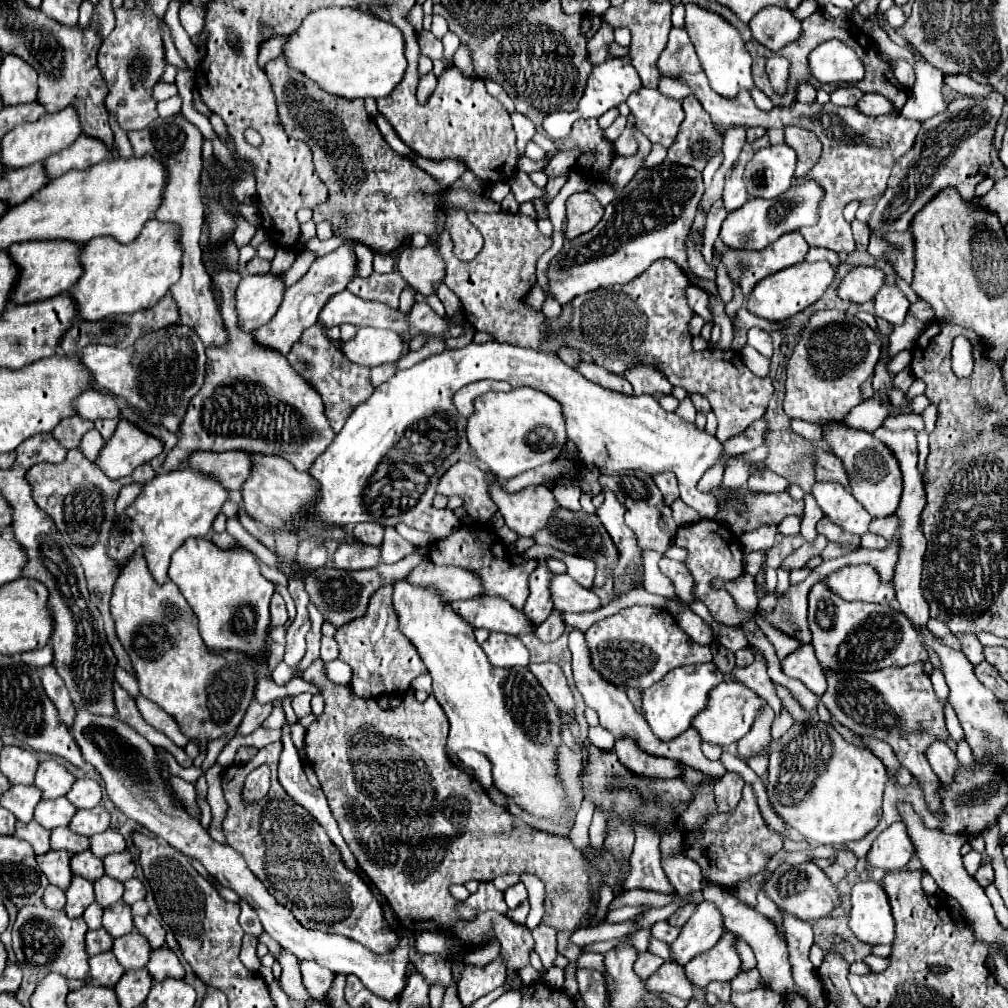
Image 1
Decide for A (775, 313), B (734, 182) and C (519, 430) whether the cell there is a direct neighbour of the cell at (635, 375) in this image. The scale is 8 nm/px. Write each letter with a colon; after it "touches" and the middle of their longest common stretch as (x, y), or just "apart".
A: apart
B: apart
C: apart

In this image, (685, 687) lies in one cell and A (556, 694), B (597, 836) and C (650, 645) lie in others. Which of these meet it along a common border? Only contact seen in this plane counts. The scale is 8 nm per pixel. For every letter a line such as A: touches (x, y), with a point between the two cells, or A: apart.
A: apart
B: apart
C: touches (673, 669)

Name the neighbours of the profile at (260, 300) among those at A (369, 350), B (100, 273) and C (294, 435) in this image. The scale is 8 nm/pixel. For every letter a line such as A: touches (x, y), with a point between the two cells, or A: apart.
A: apart
B: apart
C: touches (234, 308)

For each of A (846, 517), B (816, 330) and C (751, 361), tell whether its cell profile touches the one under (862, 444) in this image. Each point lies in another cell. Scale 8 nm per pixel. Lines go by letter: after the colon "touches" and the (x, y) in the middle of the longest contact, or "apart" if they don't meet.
A: touches (860, 502)
B: touches (830, 419)
C: apart

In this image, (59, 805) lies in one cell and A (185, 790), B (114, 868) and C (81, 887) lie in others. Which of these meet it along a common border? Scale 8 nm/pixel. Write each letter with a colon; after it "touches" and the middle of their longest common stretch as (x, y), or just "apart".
A: apart
B: apart
C: apart

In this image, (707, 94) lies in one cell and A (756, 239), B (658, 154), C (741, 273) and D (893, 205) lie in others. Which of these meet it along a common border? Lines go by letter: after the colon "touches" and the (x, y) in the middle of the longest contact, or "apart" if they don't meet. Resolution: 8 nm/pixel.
A: touches (818, 202)
B: apart
C: touches (804, 239)
D: touches (896, 160)

